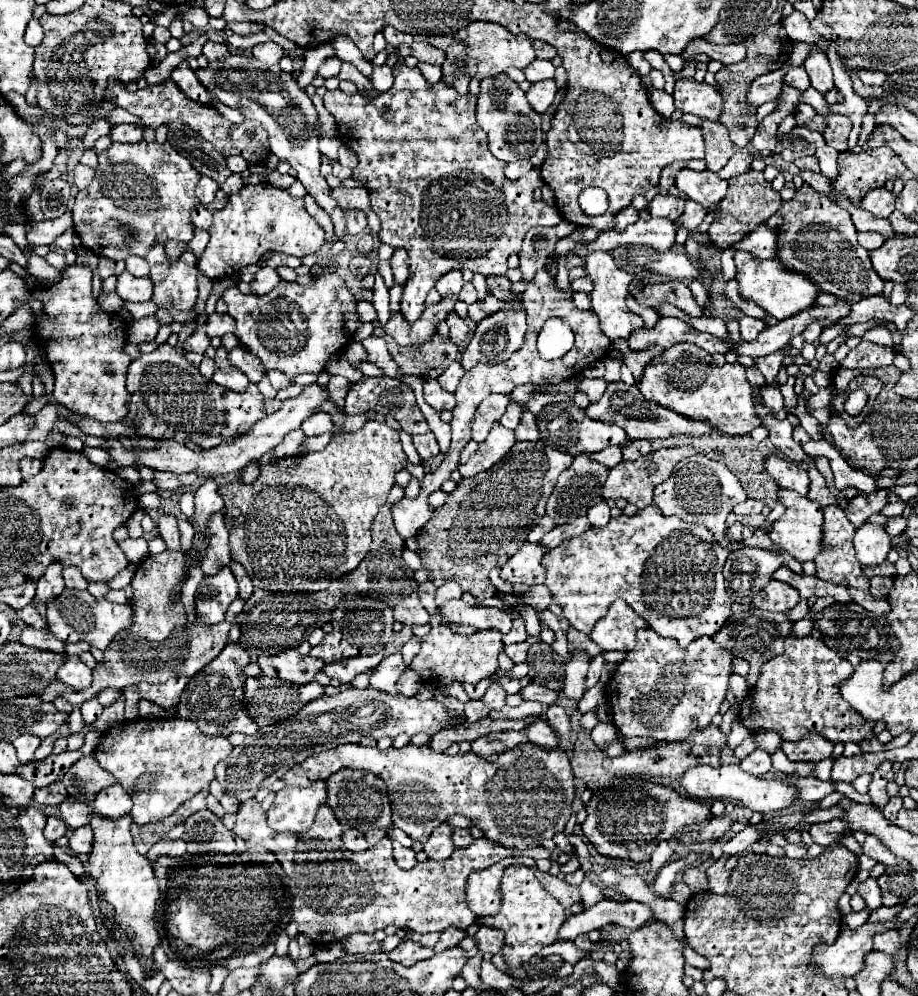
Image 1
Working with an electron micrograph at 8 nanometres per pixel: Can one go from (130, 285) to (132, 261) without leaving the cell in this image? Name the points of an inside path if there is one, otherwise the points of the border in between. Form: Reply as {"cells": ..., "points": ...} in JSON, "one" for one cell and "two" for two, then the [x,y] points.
{"cells":"two","points":[[126,269],[131,274],[134,274],[136,277],[150,277]]}

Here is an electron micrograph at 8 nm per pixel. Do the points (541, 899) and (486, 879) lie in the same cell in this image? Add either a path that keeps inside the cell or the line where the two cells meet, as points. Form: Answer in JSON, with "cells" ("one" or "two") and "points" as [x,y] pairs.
{"cells":"two","points":[[482,917],[489,917],[492,915],[497,915],[499,913],[503,898],[501,890],[501,880],[503,879],[504,875]]}

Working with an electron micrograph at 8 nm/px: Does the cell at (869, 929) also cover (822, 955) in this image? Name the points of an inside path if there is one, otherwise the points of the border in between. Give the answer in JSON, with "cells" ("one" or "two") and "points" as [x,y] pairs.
{"cells":"one","points":[[823,956]]}

